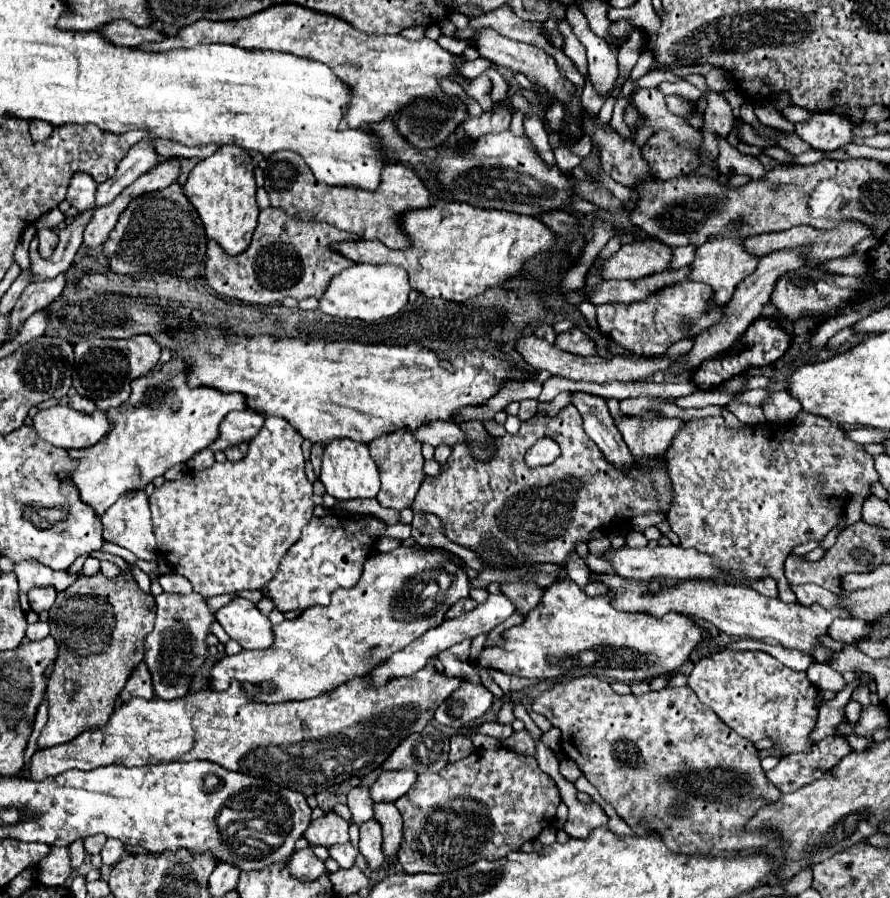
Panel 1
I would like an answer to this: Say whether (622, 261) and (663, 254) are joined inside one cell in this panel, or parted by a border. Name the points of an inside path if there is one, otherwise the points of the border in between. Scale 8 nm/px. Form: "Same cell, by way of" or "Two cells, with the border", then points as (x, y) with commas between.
Same cell, by way of (627, 259), (654, 247)

